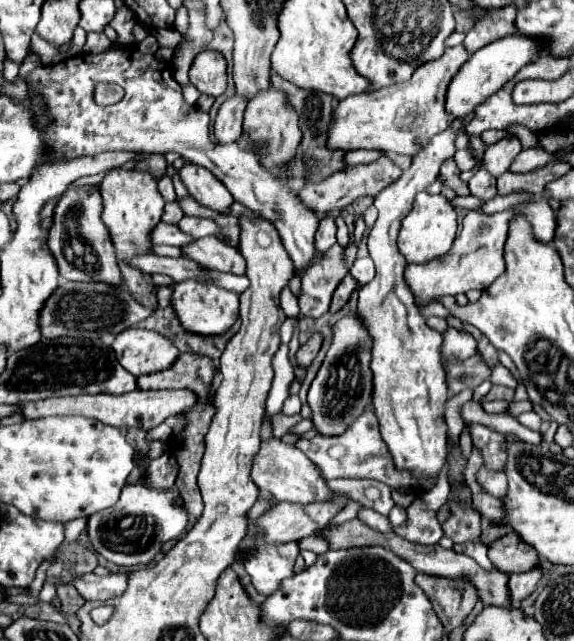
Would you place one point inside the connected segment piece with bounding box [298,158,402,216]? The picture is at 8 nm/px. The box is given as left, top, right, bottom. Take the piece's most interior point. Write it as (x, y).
(331, 195)

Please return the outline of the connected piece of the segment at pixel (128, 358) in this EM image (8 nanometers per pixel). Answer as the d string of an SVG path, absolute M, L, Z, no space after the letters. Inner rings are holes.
M142 328L124 330L116 336L112 348L118 362L134 376L166 370L180 354L168 338Z

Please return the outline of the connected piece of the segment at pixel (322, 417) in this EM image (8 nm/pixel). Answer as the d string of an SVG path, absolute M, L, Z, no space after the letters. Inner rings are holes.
M346 316L334 324L332 346L310 386L308 404L312 408L312 420L320 434L338 436L346 430L366 406L370 406L370 338L356 316Z

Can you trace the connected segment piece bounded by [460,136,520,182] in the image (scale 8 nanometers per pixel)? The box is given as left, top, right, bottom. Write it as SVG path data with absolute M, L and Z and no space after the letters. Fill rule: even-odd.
M516 136L504 138L504 140L488 146L486 152L484 152L484 158L482 158L482 162L480 162L480 166L478 166L478 168L472 168L470 171L461 172L460 178L462 178L462 181L468 182L474 175L474 172L478 172L480 168L498 178L500 174L508 172L514 156L516 156L518 152L520 152L520 140L518 140Z

